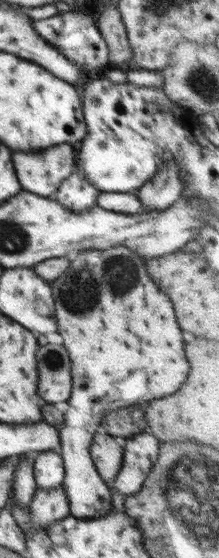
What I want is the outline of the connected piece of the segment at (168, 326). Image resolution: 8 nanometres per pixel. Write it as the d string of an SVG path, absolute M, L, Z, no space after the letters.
M114 246L107 250L86 249L78 252L77 256L70 261L68 270L66 270L64 274L61 274L61 277L50 282L52 295L55 301L58 332L63 337L63 345L67 348L67 352L69 352L69 358L71 358L71 374L73 374L72 393L67 401L69 408L64 414L64 425L58 430L60 432L59 436L62 444L62 457L65 465L65 477L62 488L63 492L65 492L65 496L67 496L67 501L69 501L69 514L70 516L73 516L73 518L93 520L95 518L101 518L103 515L107 515L107 513L113 510L112 492L108 488L107 482L100 478L100 474L90 455L90 446L93 442L92 438L94 437L96 427L101 423L102 418L106 416L110 410L133 406L133 404L141 404L141 402L149 402L149 400L163 398L163 396L169 396L169 394L177 392L177 390L181 388L181 384L185 382L187 374L189 374L189 362L187 362L185 352L183 352L183 338L181 338L181 330L179 330L177 320L175 320L173 304L171 304L169 296L167 296L165 292L161 292L161 290L151 282L151 278L147 276L147 272L145 272L145 260L146 259L139 256L136 252L126 248L126 246Z

